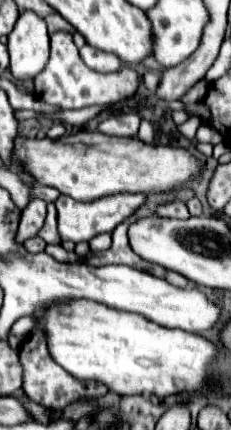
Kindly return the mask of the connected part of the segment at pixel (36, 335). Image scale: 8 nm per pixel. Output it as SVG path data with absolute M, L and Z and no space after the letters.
M40 328L32 330L30 336L22 342L22 346L20 346L20 360L22 360L22 368L24 368L24 392L28 394L30 400L38 402L40 406L44 406L48 410L60 410L60 408L66 408L68 404L72 404L72 402L76 402L80 398L104 396L108 392L108 388L104 384L76 380L64 368L56 366L52 362L50 354L48 354L46 336L44 336L44 332Z

